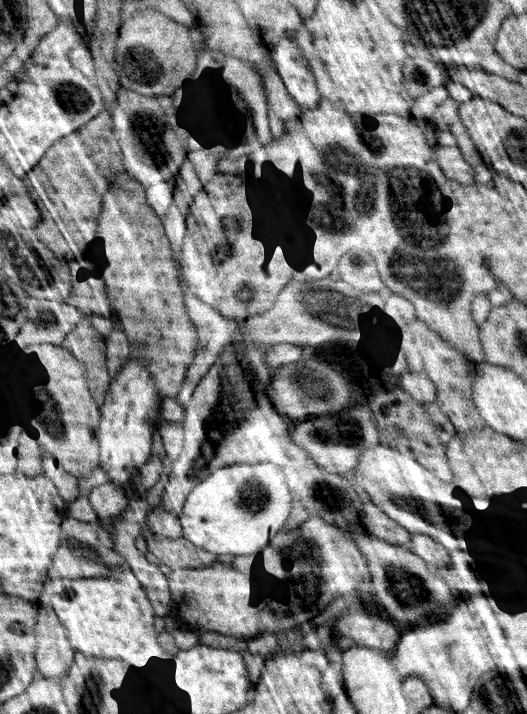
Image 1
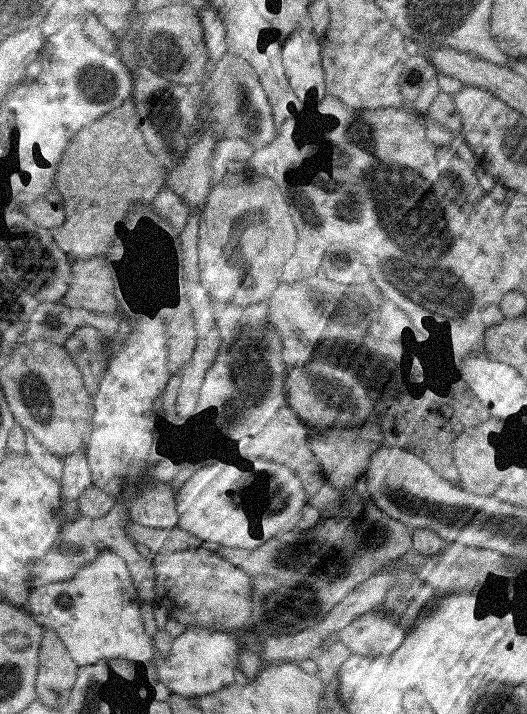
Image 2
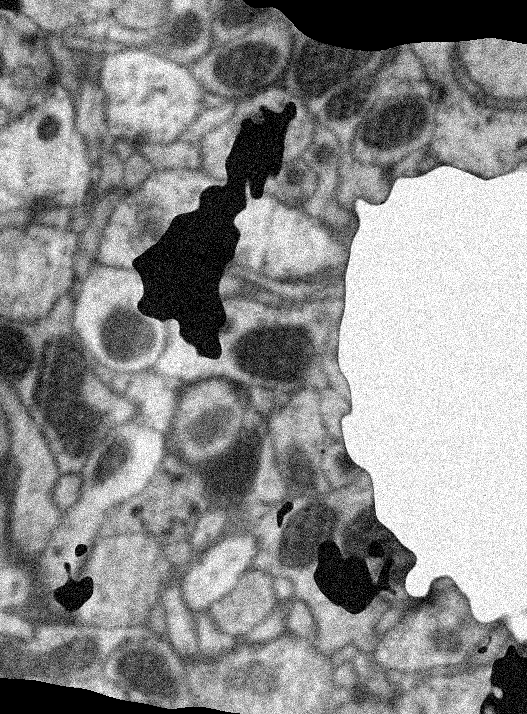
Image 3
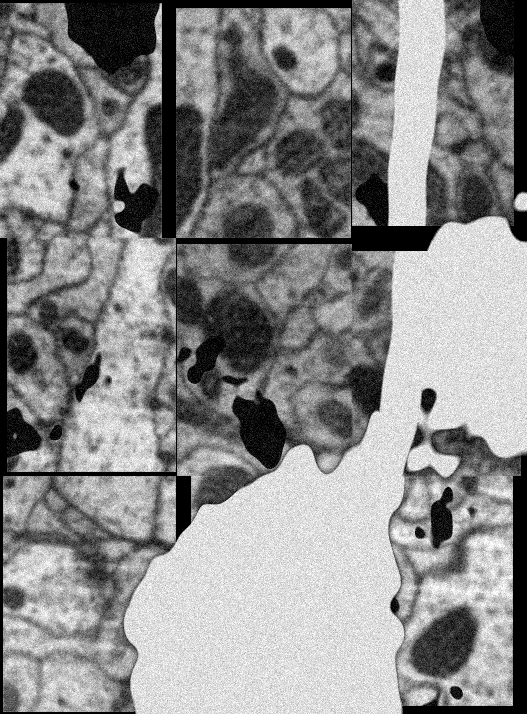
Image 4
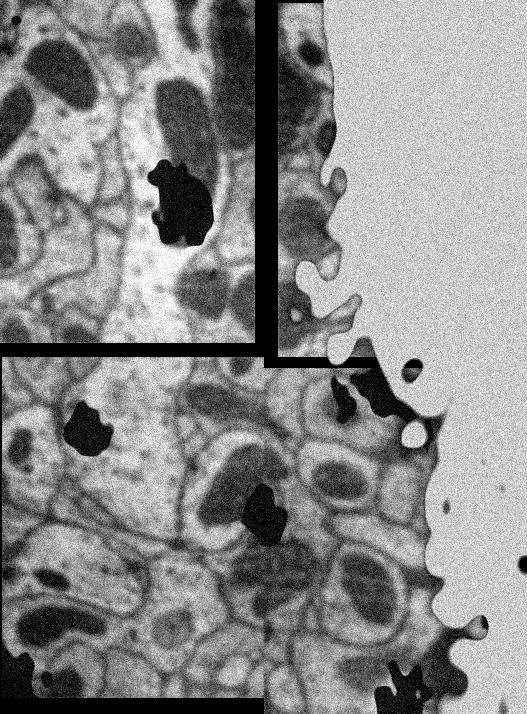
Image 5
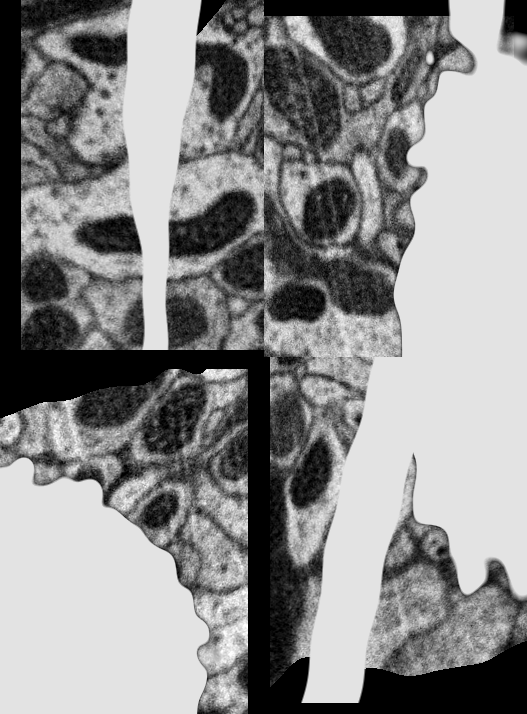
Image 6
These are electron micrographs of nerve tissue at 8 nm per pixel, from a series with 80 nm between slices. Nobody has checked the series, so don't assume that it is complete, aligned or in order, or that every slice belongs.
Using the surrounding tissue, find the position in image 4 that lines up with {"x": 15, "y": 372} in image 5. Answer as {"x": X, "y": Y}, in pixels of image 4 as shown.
{"x": 13, "y": 380}

